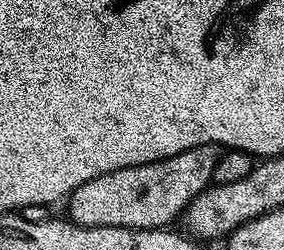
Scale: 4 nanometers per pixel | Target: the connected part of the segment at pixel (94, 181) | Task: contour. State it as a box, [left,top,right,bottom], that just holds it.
[68,142,222,230]

